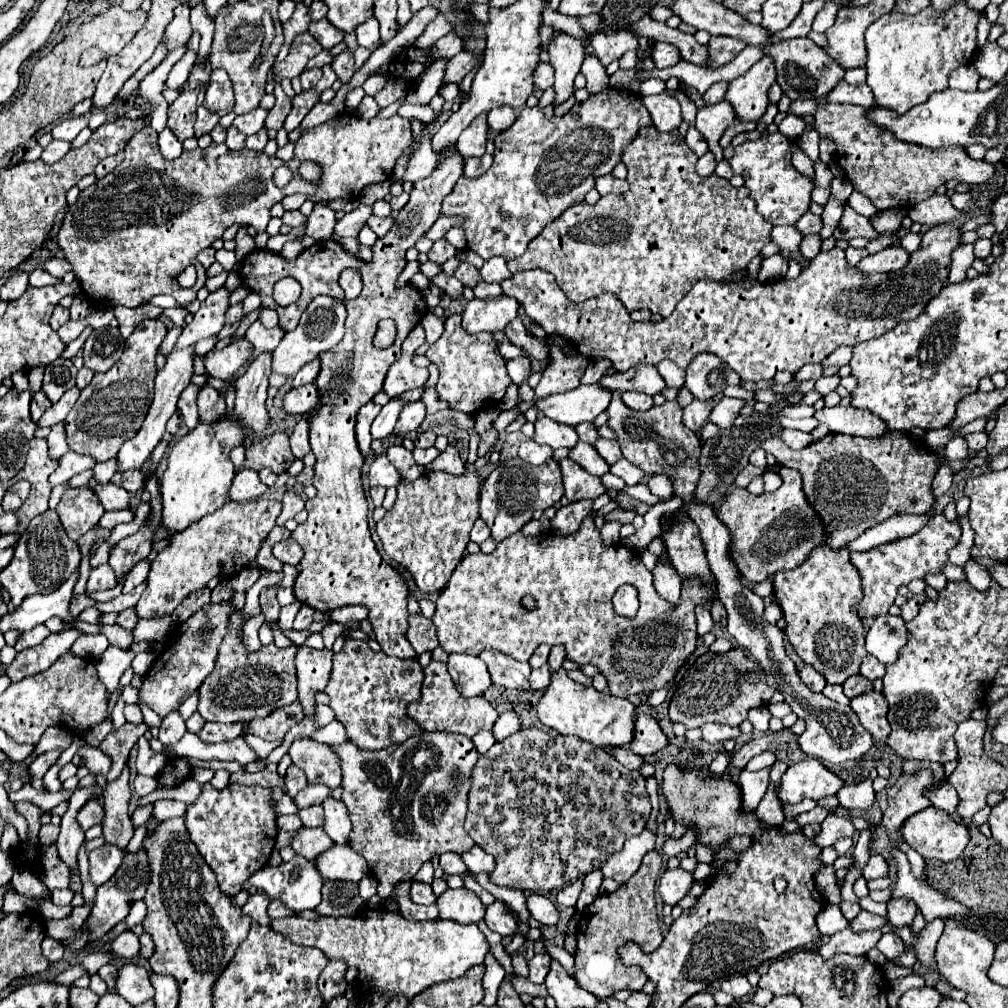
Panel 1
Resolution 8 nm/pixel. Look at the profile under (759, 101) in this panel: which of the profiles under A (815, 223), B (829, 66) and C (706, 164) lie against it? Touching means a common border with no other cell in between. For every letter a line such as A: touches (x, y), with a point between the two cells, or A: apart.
A: apart
B: touches (774, 65)
C: apart

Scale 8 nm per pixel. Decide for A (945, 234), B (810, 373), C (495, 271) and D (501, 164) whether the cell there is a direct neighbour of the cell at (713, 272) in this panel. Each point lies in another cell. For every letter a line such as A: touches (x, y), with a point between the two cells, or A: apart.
A: touches (571, 299)
B: apart
C: touches (509, 267)
D: touches (545, 227)

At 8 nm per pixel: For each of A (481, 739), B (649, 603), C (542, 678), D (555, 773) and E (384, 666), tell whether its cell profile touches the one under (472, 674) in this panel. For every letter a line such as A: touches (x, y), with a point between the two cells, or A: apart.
A: apart
B: touches (464, 653)
C: apart
D: apart
E: apart

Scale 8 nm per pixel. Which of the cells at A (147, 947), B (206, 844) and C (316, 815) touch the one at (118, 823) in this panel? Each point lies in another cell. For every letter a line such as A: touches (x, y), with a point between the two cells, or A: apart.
A: apart
B: apart
C: apart

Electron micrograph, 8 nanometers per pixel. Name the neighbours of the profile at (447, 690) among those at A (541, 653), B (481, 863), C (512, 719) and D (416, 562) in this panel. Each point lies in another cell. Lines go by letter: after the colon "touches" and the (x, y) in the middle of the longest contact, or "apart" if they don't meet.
A: apart
B: apart
C: touches (494, 722)
D: apart

